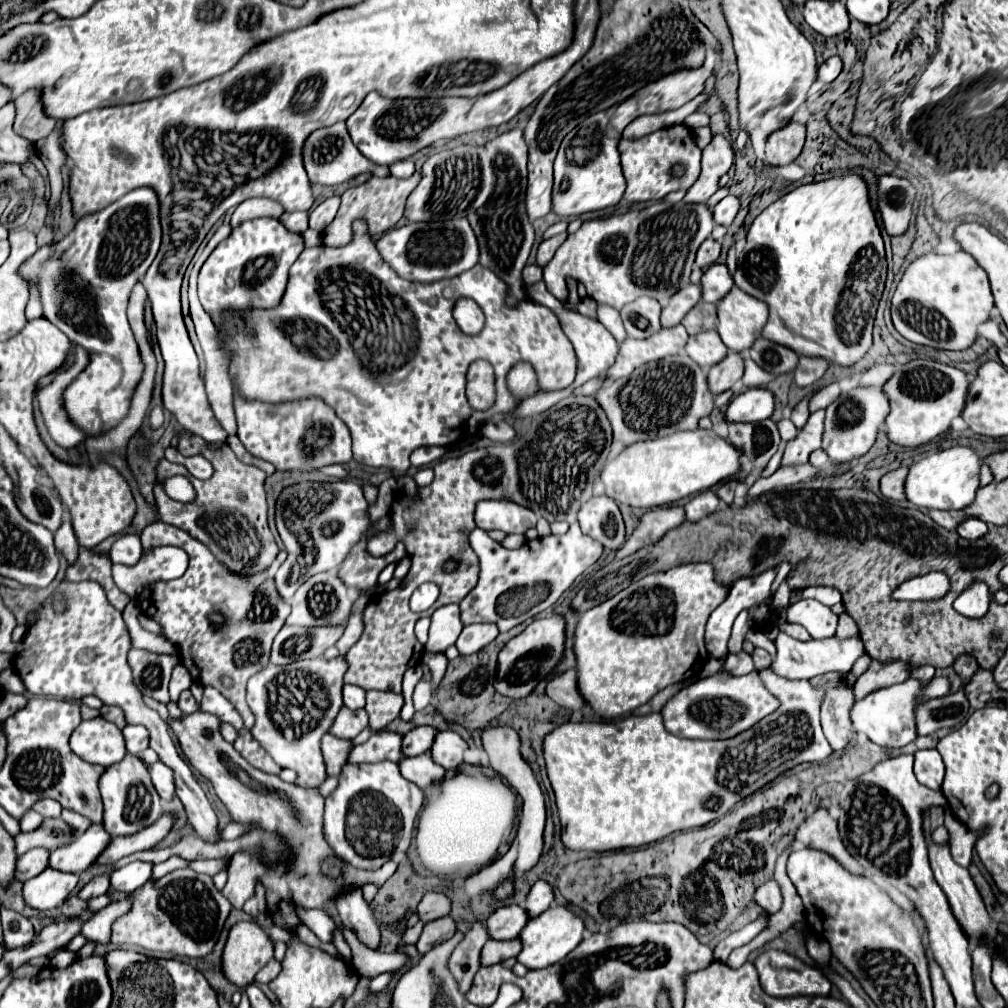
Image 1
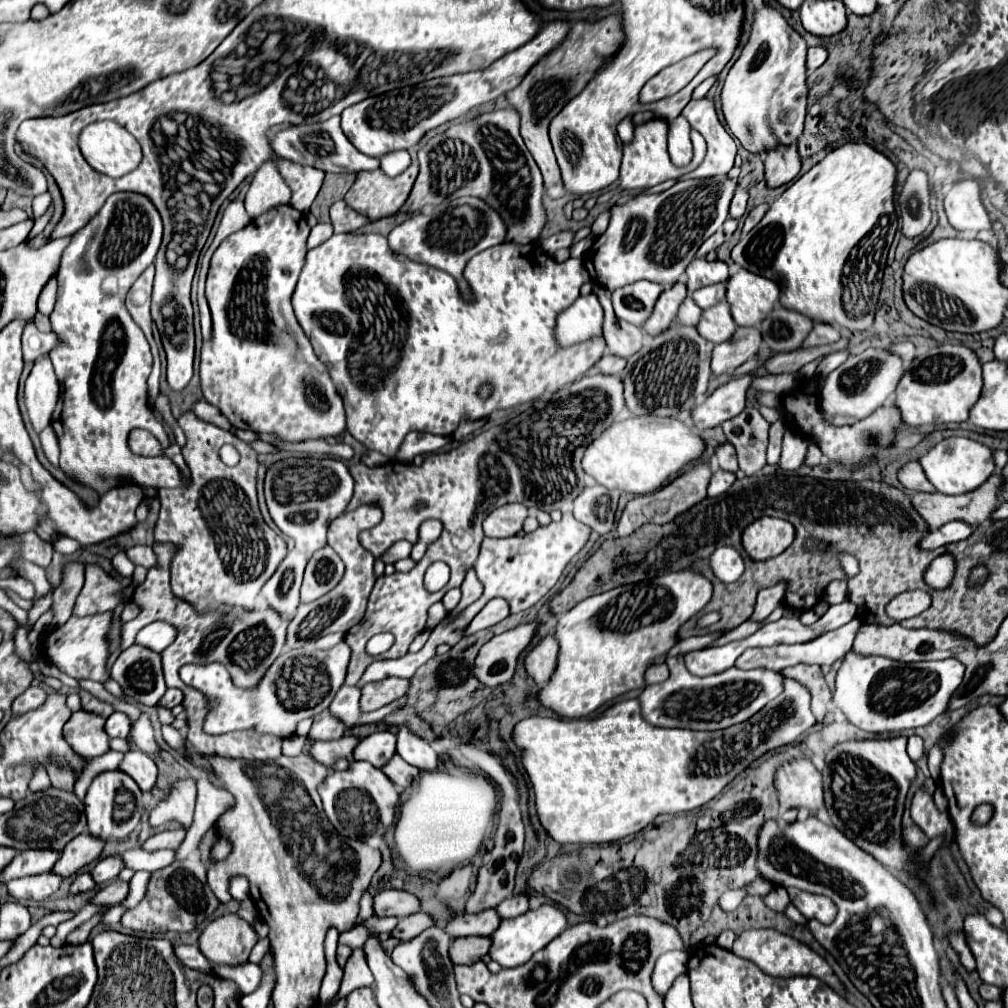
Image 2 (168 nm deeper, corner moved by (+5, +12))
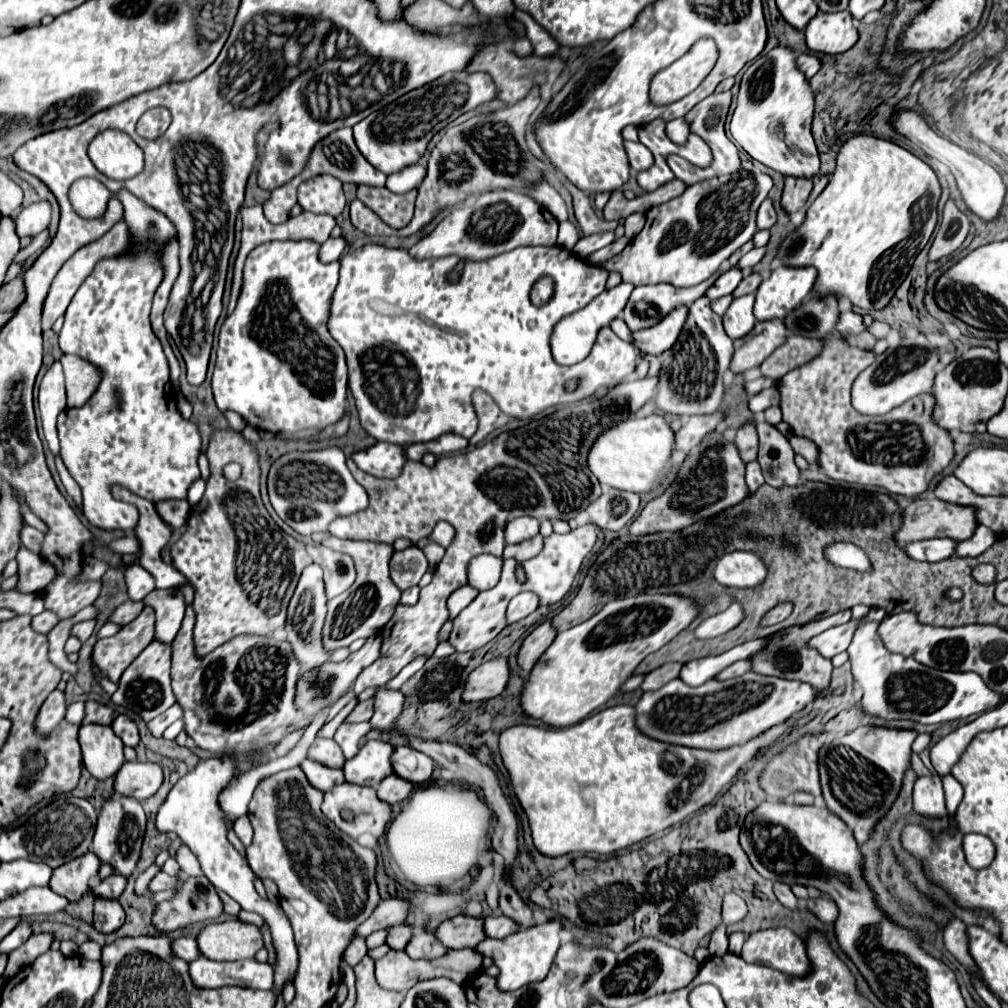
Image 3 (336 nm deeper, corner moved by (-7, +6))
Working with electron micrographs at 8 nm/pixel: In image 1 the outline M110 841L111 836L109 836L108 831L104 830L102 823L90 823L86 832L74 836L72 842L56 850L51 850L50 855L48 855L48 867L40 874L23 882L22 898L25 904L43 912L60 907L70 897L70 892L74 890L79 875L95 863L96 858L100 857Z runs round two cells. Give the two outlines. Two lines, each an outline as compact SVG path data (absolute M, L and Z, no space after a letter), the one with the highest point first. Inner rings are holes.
M90 823L82 835L74 836L66 846L50 851L47 868L80 875L95 863L110 841L111 836L102 823Z
M47 868L23 882L22 898L27 906L39 911L60 907L74 890L79 875Z

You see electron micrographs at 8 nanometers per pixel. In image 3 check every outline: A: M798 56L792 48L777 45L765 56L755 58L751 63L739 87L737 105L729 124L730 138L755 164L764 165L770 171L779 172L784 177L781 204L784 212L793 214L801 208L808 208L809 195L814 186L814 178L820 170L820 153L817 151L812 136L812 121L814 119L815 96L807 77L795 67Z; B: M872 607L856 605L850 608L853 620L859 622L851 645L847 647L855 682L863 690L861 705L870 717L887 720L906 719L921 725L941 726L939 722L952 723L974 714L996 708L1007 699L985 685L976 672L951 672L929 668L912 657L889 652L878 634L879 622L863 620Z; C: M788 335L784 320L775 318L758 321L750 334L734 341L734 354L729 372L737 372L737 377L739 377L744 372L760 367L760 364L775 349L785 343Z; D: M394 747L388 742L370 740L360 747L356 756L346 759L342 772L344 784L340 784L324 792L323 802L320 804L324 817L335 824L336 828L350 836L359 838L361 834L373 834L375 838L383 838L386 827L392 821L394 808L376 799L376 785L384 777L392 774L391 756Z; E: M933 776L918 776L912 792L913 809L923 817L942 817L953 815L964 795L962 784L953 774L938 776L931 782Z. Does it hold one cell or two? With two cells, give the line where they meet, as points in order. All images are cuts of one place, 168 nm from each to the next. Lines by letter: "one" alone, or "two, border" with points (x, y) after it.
A: two, border (784, 177), (792, 176), (795, 178), (812, 179)
B: one
C: one
D: two, border (345, 783), (356, 783), (360, 786), (369, 786), (375, 789)
E: two, border (938, 778), (942, 786), (947, 813)

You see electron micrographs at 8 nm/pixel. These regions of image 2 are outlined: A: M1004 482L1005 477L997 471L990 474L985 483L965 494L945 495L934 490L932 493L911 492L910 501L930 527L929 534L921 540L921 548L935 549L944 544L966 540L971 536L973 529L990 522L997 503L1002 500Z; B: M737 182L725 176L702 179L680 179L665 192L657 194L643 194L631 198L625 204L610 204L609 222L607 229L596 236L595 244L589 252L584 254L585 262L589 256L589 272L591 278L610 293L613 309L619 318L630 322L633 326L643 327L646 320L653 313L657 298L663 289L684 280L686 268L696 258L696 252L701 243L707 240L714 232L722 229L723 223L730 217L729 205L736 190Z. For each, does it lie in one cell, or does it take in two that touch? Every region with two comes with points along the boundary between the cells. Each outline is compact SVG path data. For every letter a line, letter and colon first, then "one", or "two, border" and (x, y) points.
A: two, border (973, 528), (967, 521), (953, 519), (930, 530)
B: two, border (663, 288), (654, 281), (638, 279), (610, 293)

